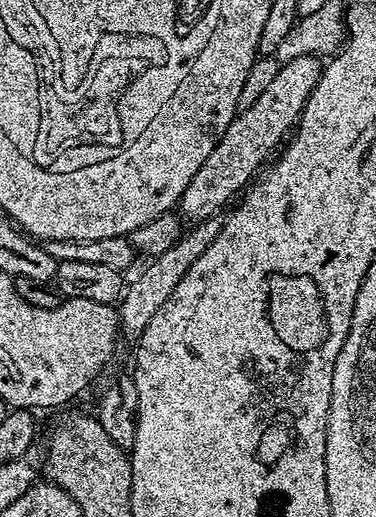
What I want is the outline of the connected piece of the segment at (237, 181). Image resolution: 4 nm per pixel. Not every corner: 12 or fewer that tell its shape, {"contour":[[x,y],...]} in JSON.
{"contour":[[314,55],[274,81],[222,133],[178,204],[198,224],[253,182],[299,123]]}

